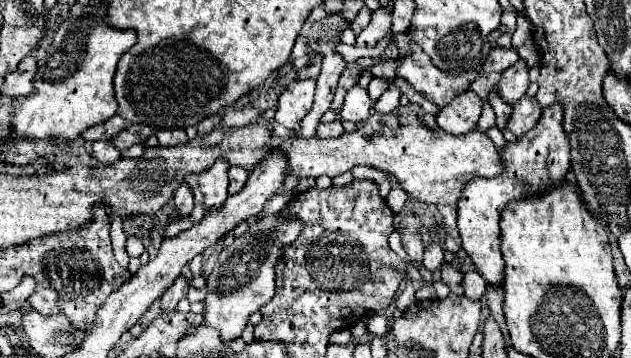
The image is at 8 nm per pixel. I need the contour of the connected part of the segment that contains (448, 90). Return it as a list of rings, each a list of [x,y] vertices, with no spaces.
[[[395,33],[393,35],[393,41],[399,49],[399,67],[397,67],[397,77],[399,79],[405,79],[407,83],[413,85],[415,91],[419,91],[427,101],[435,103],[437,107],[445,107],[453,101],[453,97],[457,97],[459,93],[463,91],[469,91],[469,85],[473,83],[473,79],[479,75],[479,71],[467,71],[467,73],[459,73],[459,75],[453,75],[453,73],[447,73],[447,71],[441,71],[439,67],[433,67],[429,55],[425,55],[421,51],[421,47],[417,47],[409,33]]]

